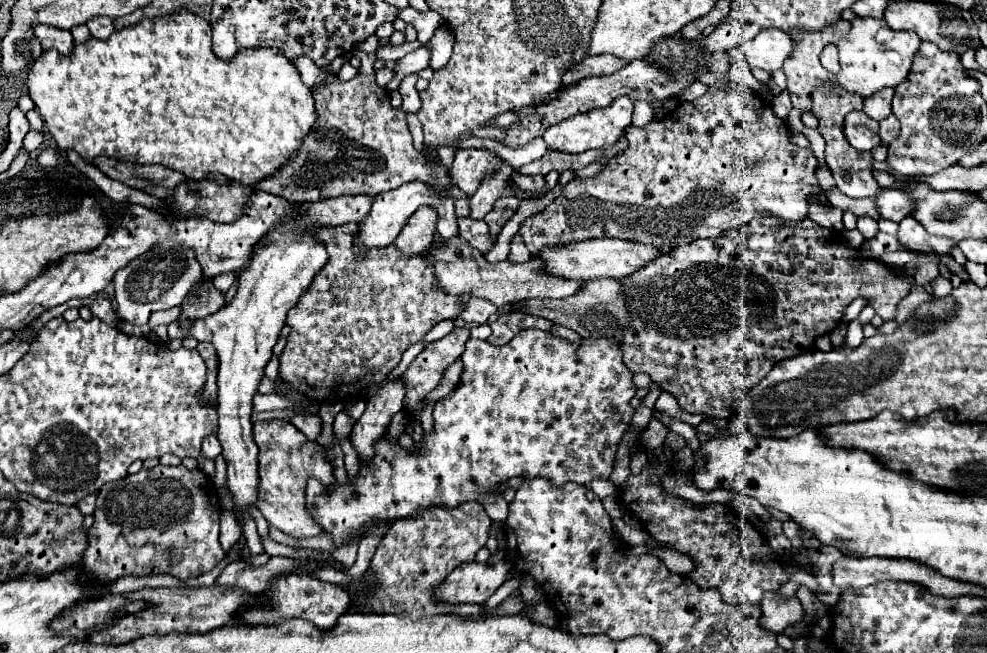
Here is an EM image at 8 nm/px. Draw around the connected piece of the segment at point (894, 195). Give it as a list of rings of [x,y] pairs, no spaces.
[[[885,188],[877,196],[877,212],[879,212],[879,218],[899,222],[903,220],[903,216],[911,214],[911,200],[907,200],[907,196],[903,196],[895,188]]]

